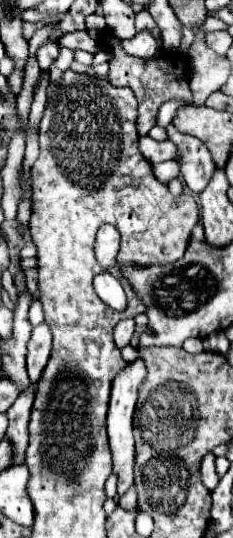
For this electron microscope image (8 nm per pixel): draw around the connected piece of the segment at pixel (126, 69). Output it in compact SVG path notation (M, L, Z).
M111 32L103 34L103 44L105 50L109 50L113 54L113 58L109 60L109 82L115 86L127 86L135 92L137 102L139 102L139 118L137 118L137 130L141 136L145 136L153 126L155 126L155 118L157 118L157 110L163 102L167 100L183 100L183 102L191 102L191 88L189 88L189 62L187 58L183 58L179 52L171 52L167 56L167 52L161 52L155 58L137 58L127 54L121 48L121 40L117 36L113 36Z

